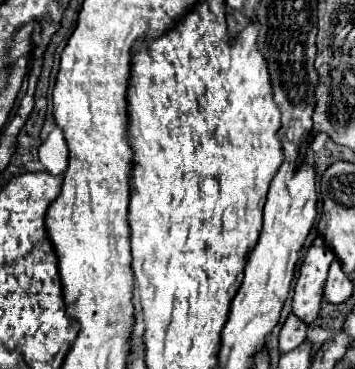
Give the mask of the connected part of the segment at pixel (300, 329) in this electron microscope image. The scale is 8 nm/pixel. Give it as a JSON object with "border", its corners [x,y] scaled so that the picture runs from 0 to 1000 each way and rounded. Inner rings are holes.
{"border":[[[814,851],[814,862],[803,867],[803,878],[792,889],[792,905],[786,905],[786,949],[820,954],[859,916],[865,916],[865,878],[848,862],[837,862],[831,851]]]}

